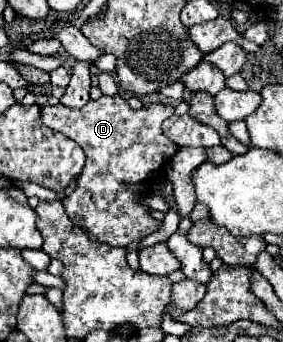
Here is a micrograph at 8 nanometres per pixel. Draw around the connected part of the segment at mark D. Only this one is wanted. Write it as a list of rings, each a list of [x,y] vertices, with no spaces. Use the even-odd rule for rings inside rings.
[[[101,96],[79,110],[57,106],[41,108],[41,120],[51,130],[71,138],[85,152],[85,166],[77,176],[77,188],[65,196],[63,206],[73,222],[83,226],[91,238],[109,246],[127,248],[155,230],[161,222],[151,216],[151,208],[141,204],[139,184],[151,184],[179,150],[163,134],[161,124],[173,114],[169,104],[151,104],[133,110],[123,96]]]

